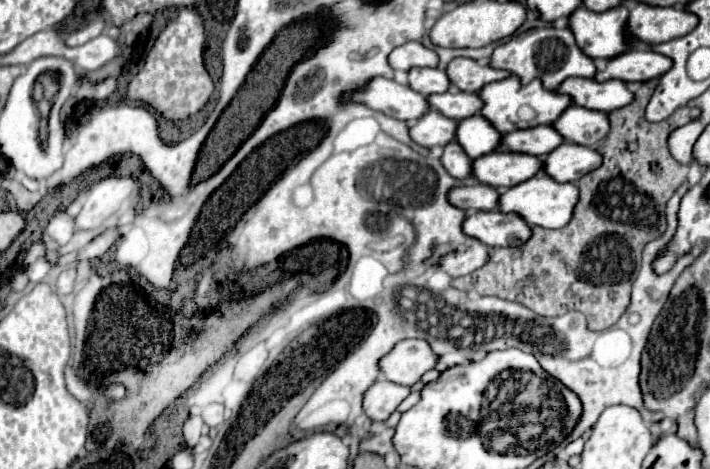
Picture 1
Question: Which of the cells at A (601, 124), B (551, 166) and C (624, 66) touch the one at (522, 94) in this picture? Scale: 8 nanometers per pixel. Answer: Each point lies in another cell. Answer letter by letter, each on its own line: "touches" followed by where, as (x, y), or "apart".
A: touches (561, 114)
B: apart
C: apart

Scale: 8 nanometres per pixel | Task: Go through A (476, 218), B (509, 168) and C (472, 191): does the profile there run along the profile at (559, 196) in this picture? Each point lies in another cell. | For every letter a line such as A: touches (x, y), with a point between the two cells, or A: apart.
A: touches (518, 214)
B: touches (522, 181)
C: touches (499, 199)

